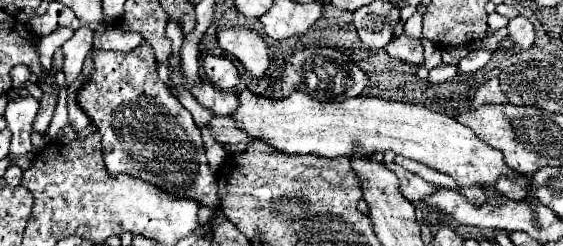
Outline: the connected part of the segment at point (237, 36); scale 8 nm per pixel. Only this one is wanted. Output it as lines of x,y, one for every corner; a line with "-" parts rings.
236,25
236,27
218,31
216,41
226,53
230,53
238,61
242,61
244,69
250,73
252,79
260,79
264,75
264,71
268,69
270,59
268,59
266,43
258,31

